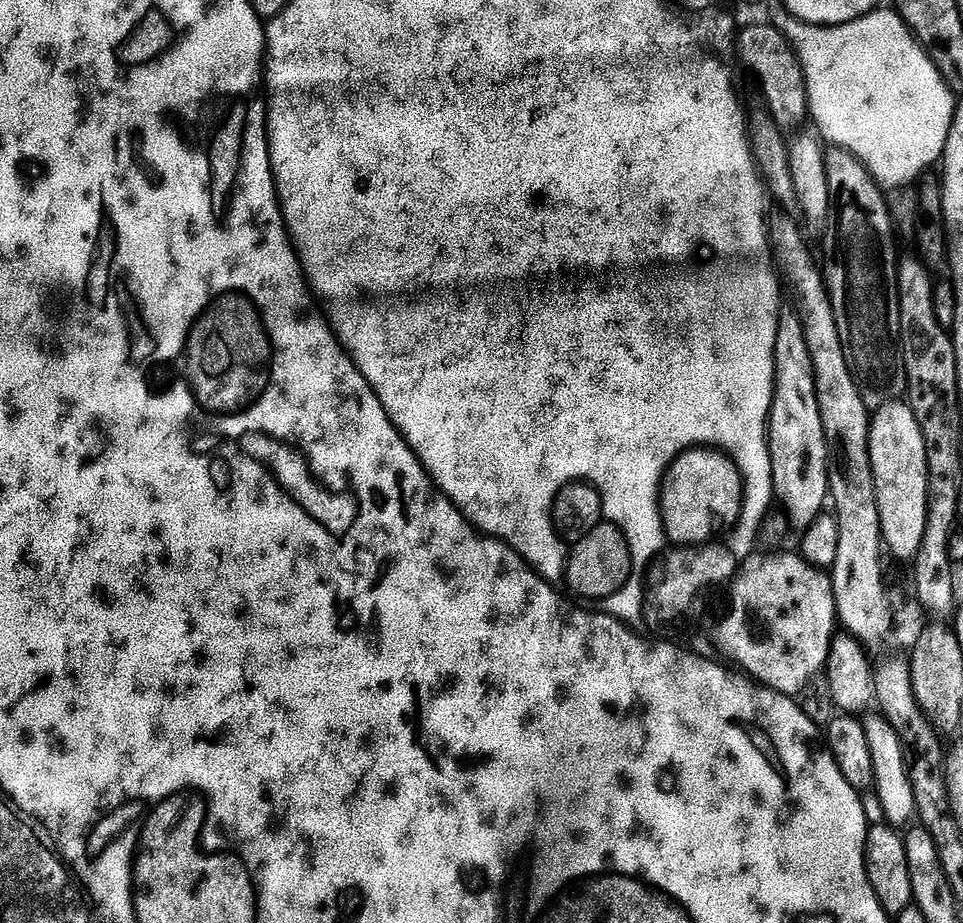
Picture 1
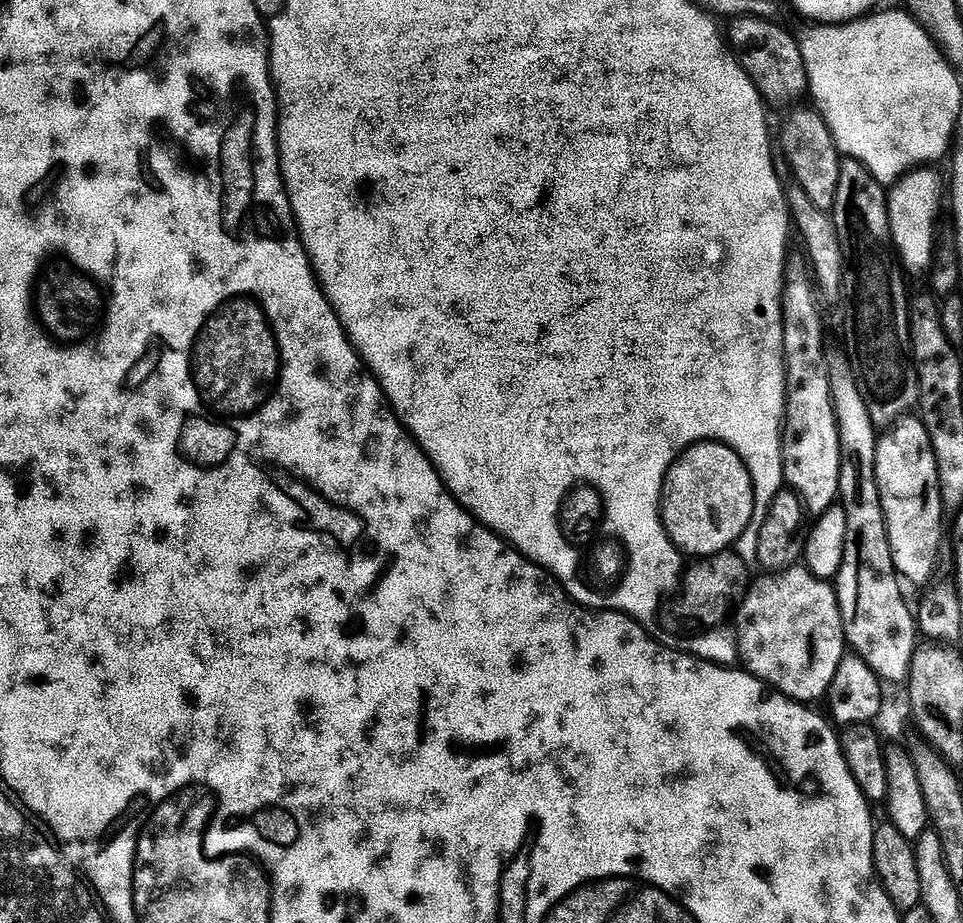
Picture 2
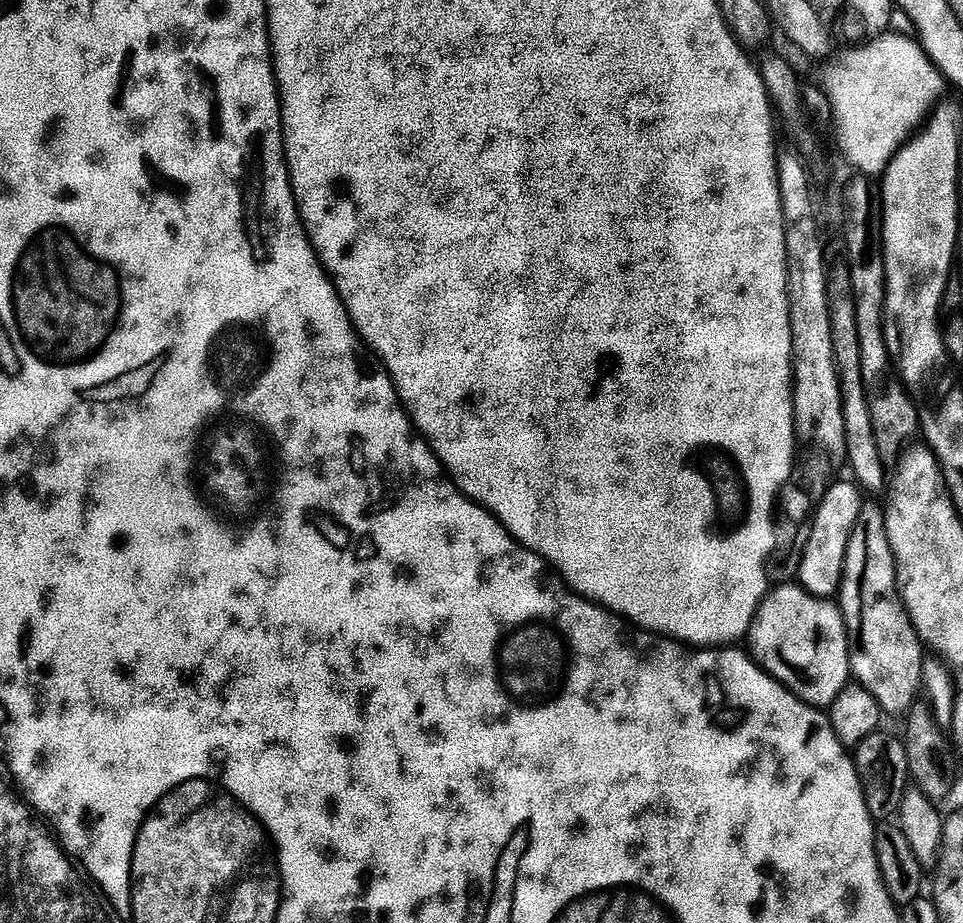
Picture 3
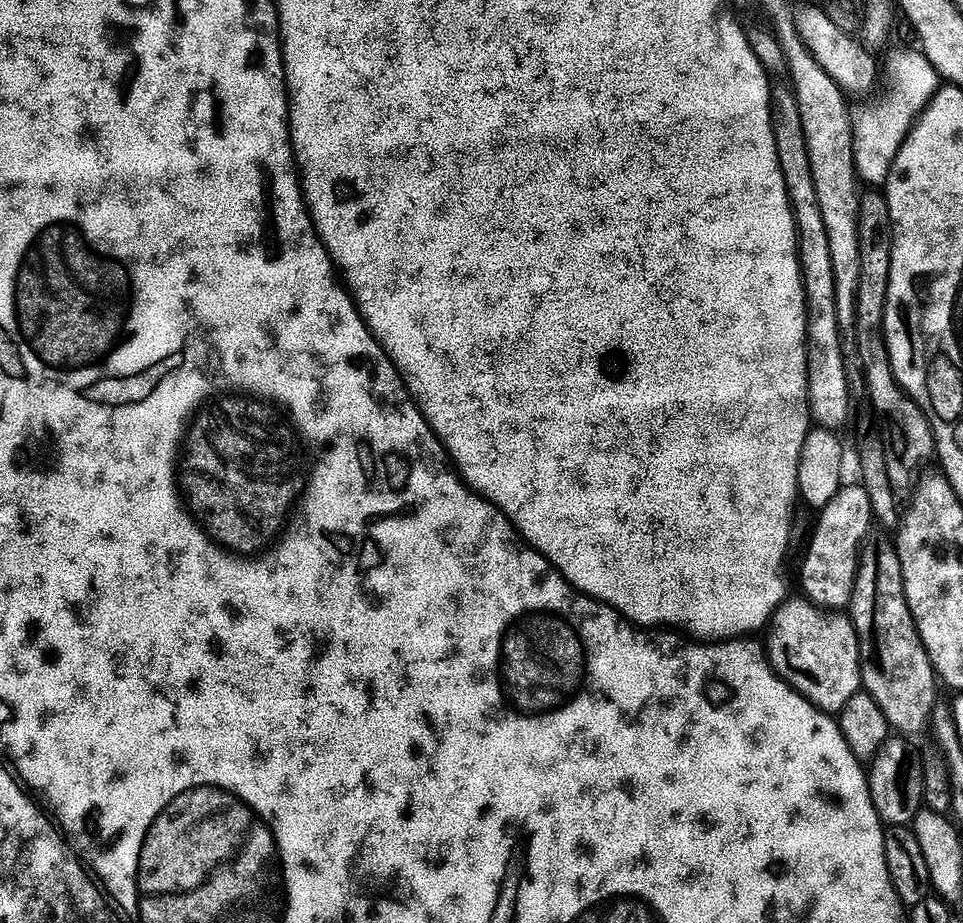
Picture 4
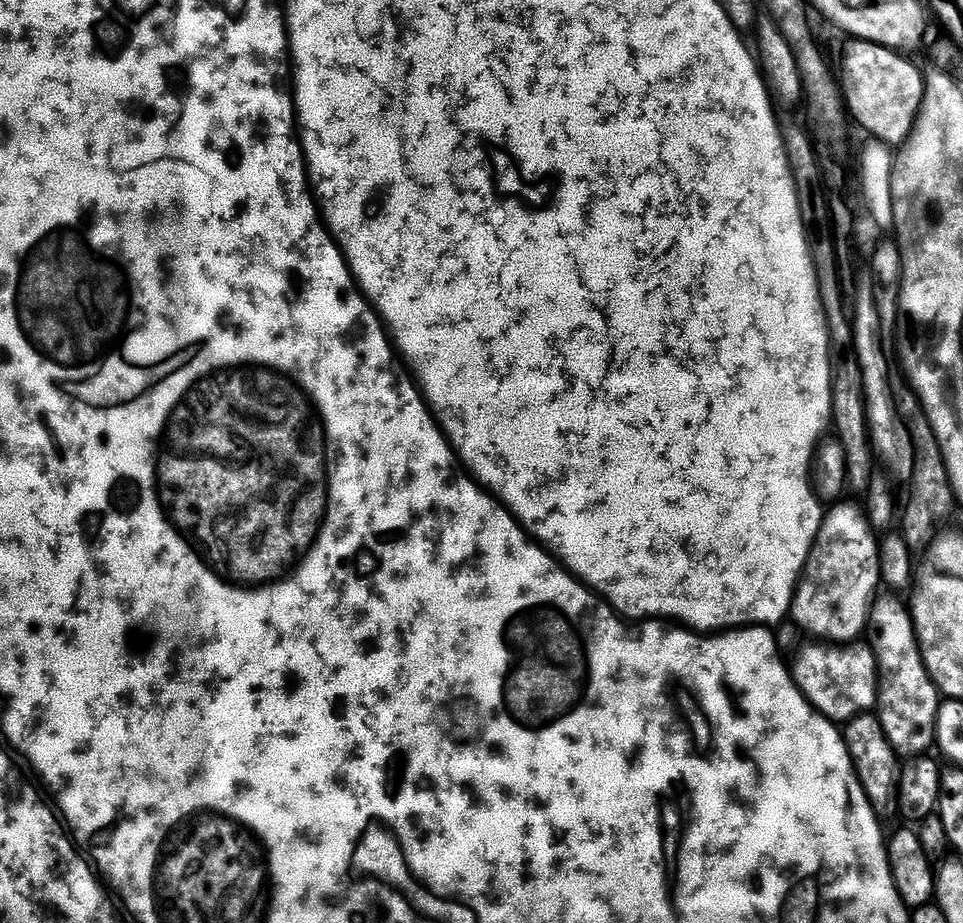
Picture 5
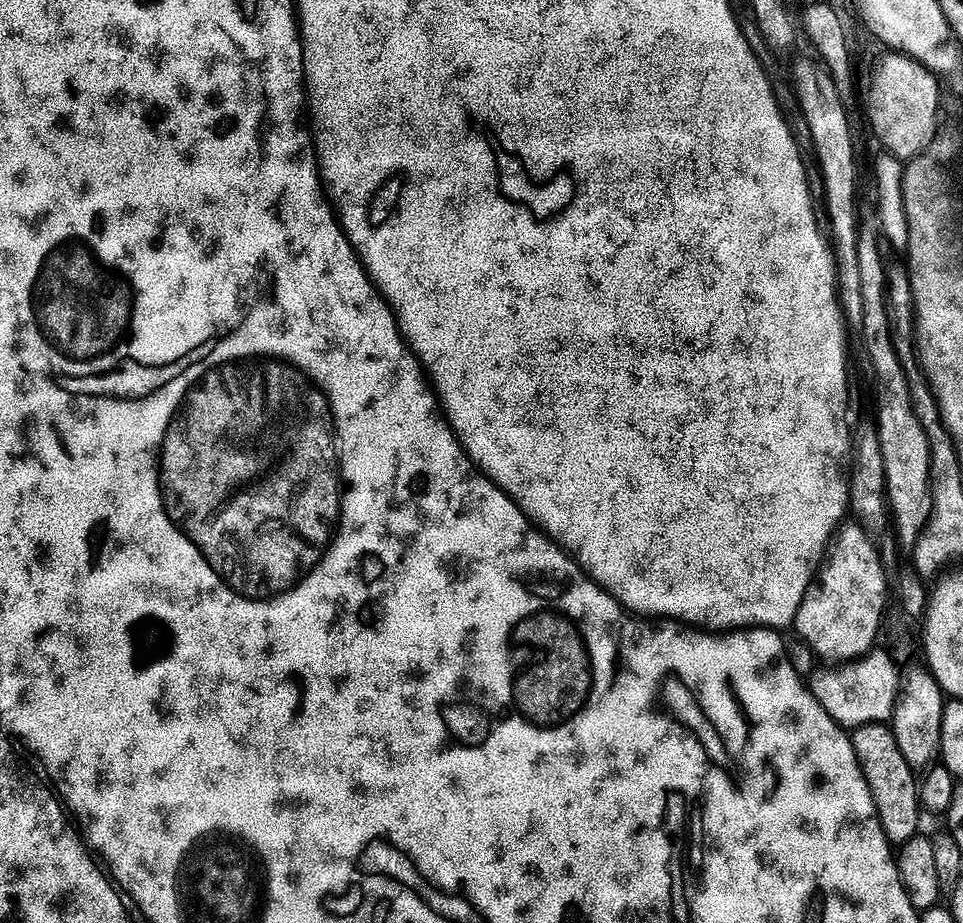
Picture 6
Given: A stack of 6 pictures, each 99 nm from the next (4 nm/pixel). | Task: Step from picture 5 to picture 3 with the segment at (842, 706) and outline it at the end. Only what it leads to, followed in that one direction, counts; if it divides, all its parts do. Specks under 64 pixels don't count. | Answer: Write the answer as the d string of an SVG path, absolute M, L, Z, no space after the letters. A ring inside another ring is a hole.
M799 583L782 584L773 587L760 608L746 637L750 655L764 671L770 673L779 684L784 685L805 704L821 710L831 709L833 702L850 683L848 662L848 627L844 624L844 613L839 603L831 599L810 594Z

